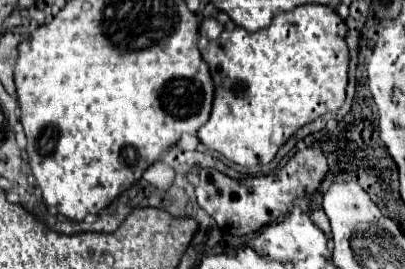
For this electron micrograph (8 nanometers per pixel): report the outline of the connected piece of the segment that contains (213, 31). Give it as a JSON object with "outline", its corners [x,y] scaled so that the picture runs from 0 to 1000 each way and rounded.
{"outline":[[[526,63],[521,71],[501,71],[501,86],[491,100],[491,123],[501,138],[511,138],[511,145],[536,145],[546,130],[546,115],[551,115],[551,93]]]}

